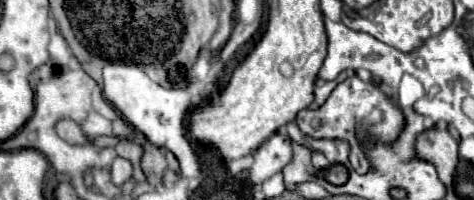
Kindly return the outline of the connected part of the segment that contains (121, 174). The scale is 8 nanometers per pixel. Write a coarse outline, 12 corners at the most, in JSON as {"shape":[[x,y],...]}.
{"shape":[[117,156],[111,168],[113,184],[121,184],[131,176],[131,164]]}

